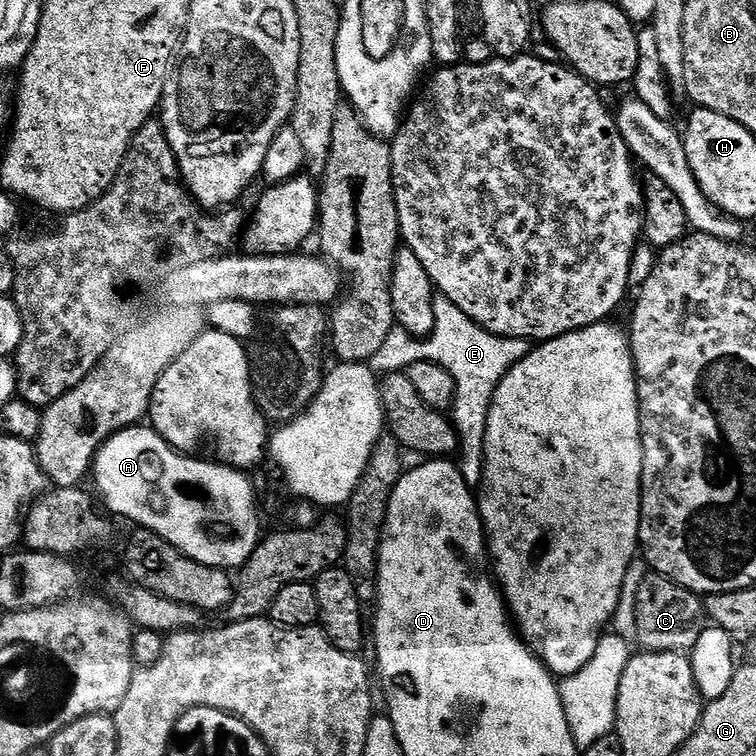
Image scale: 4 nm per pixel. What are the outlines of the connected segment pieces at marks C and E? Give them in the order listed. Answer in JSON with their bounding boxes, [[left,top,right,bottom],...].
[[635,574,706,653],[368,293,531,453]]

